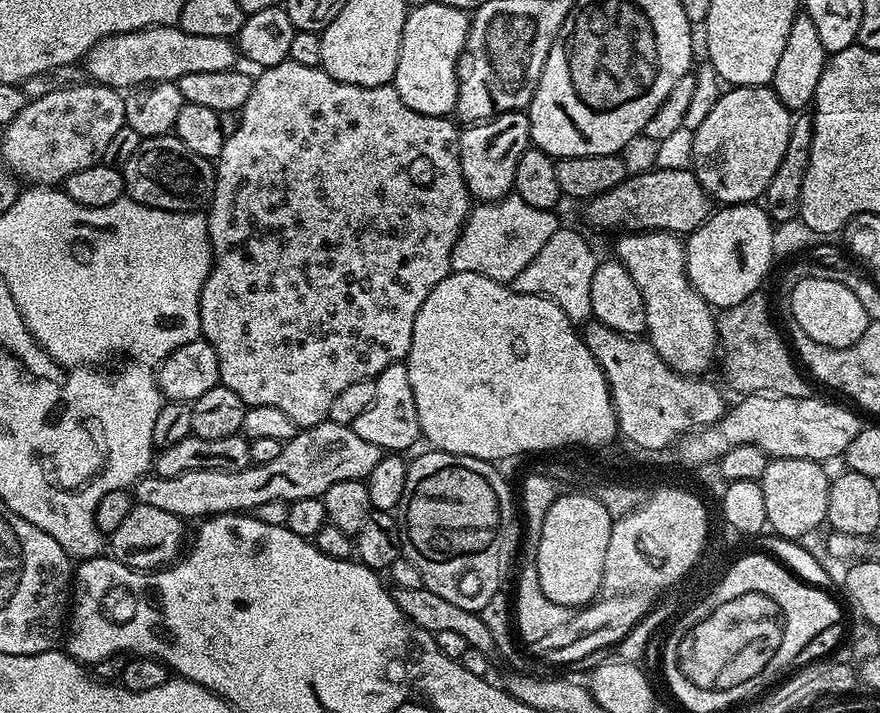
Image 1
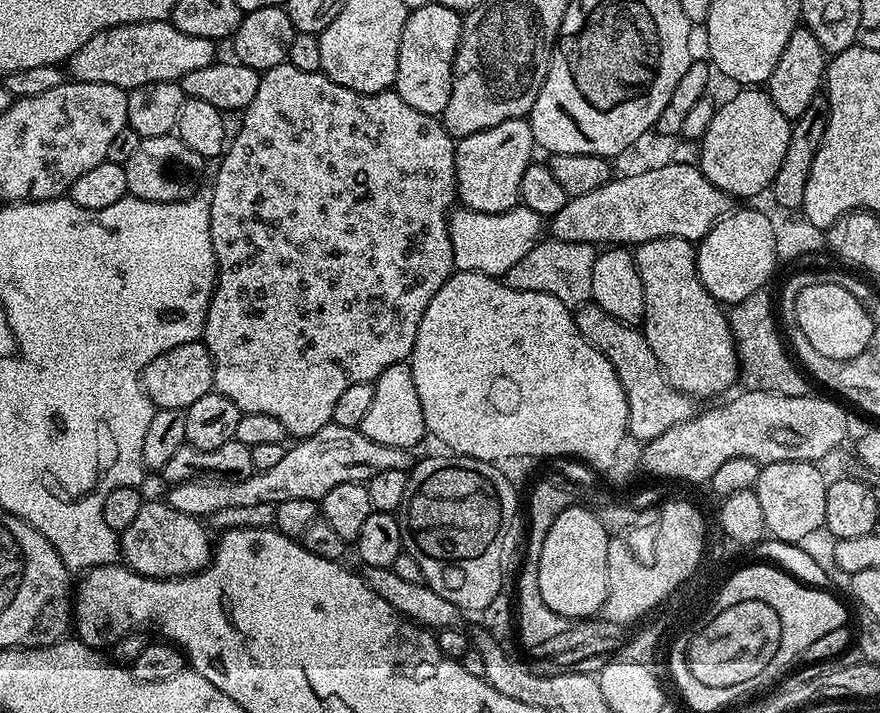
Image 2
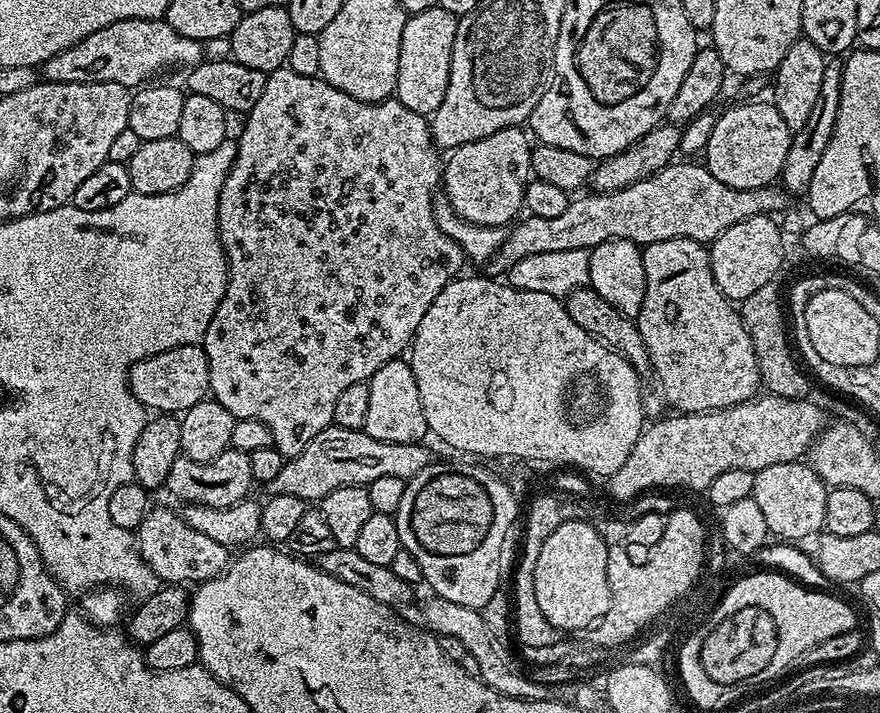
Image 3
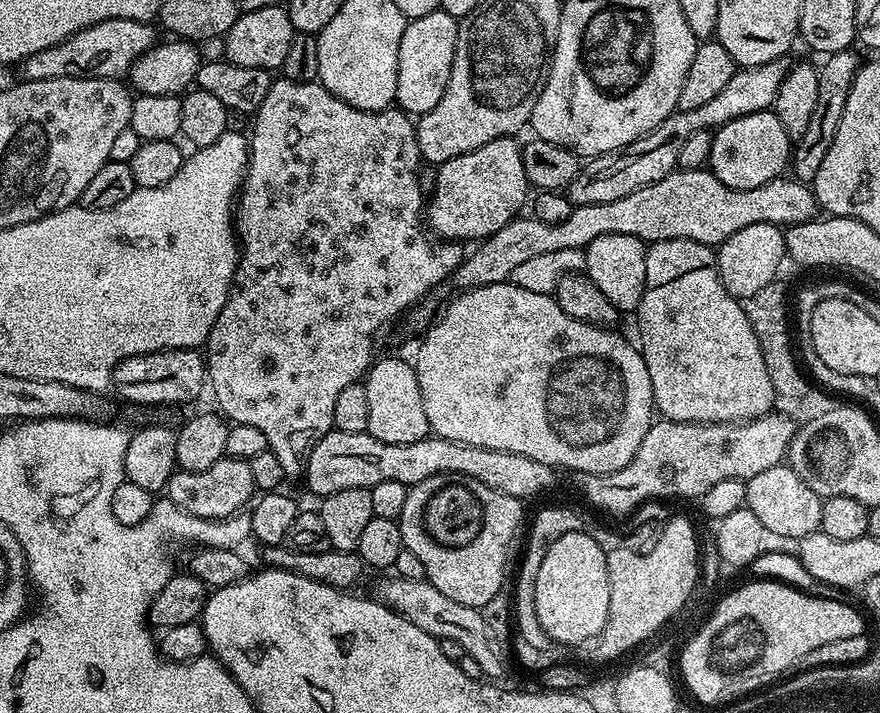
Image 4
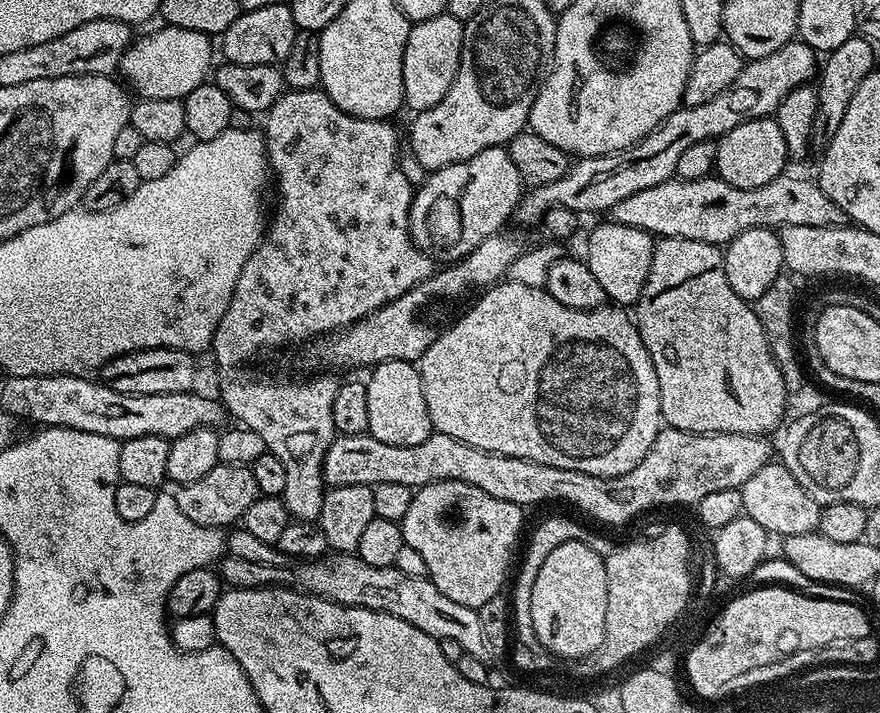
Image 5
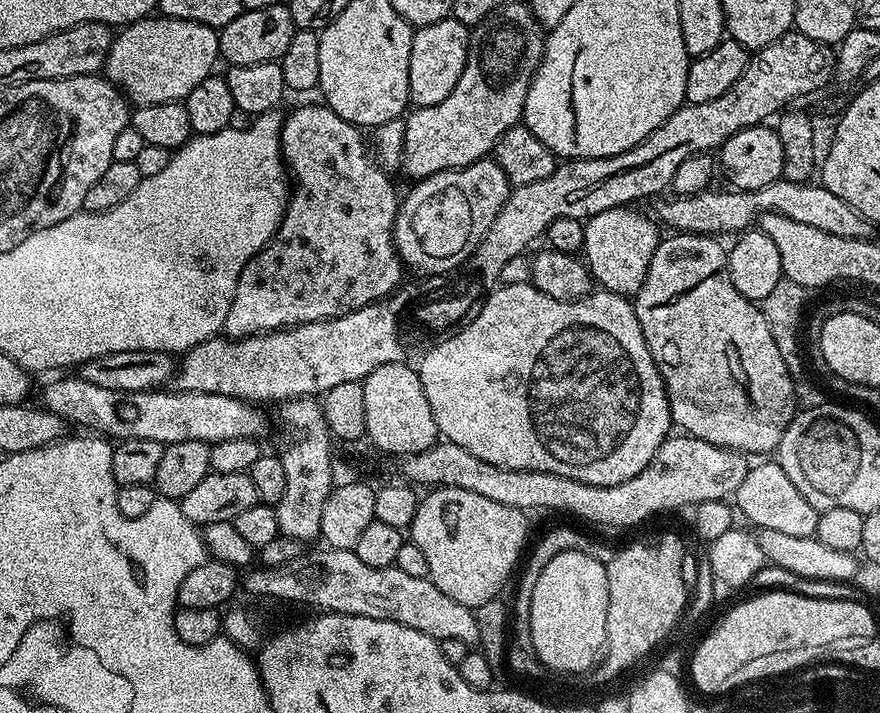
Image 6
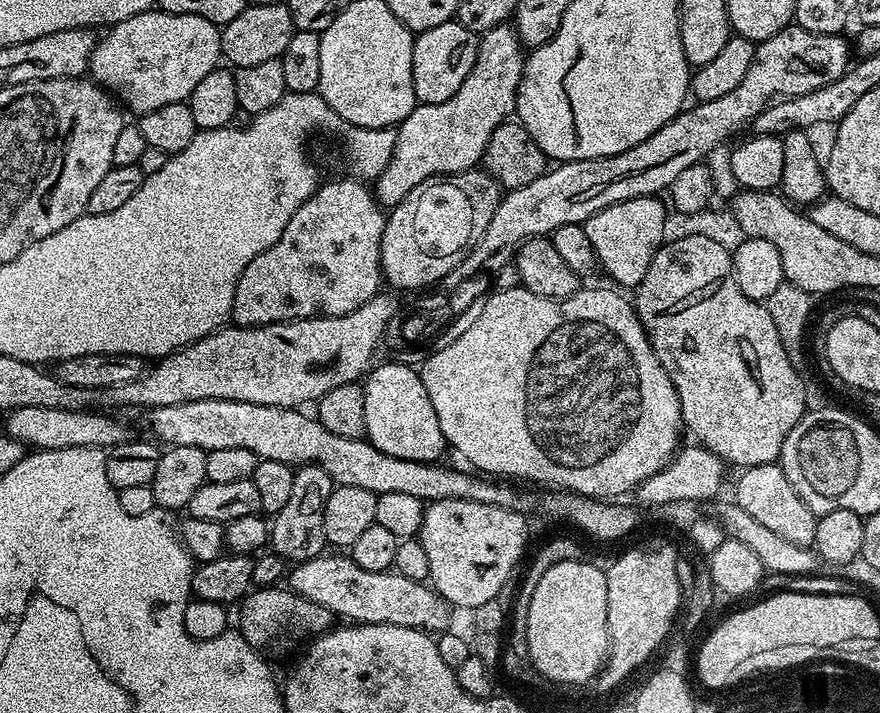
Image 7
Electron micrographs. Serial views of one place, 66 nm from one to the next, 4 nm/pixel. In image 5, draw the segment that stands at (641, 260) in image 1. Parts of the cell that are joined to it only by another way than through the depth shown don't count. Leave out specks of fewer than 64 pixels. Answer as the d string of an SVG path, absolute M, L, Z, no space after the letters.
M677 236L657 239L646 286L634 305L634 319L654 362L654 374L658 374L660 418L667 427L687 432L733 432L763 437L781 427L784 407L790 399L788 387L772 357L766 330L758 322L755 307L734 294L734 286L726 278L723 251L717 245Z

